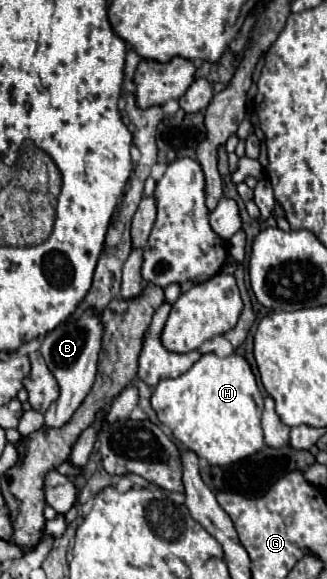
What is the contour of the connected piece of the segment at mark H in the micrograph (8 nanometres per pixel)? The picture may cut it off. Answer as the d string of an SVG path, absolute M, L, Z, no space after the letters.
M205 353L183 375L161 379L153 389L151 407L155 409L157 419L163 425L171 427L173 435L185 449L195 451L201 459L207 459L211 465L231 465L257 453L263 447L263 429L261 429L263 395L247 359L237 353L229 357L217 357L215 353Z

